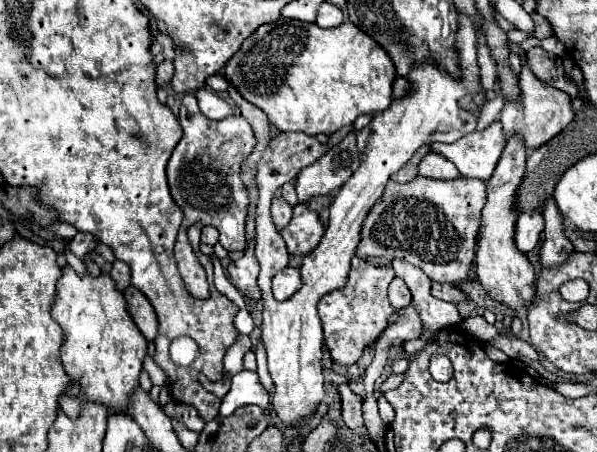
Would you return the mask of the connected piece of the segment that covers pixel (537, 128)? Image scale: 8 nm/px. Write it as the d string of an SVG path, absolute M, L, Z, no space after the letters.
M509 43L509 51L511 51L511 53L519 53L519 57L521 57L523 69L521 69L519 79L517 79L517 81L519 81L517 87L519 87L521 95L519 95L517 101L511 101L511 99L505 101L499 121L503 123L505 137L509 137L509 135L519 135L519 137L523 137L527 149L535 149L535 147L541 147L543 143L547 143L547 139L555 137L559 131L563 131L563 127L567 127L567 123L571 123L571 119L575 117L575 113L573 113L573 109L571 109L571 97L569 97L567 93L563 93L563 91L559 91L559 89L553 89L553 87L549 87L547 83L539 81L539 79L531 73L531 69L527 67L525 51L523 51L519 45Z

